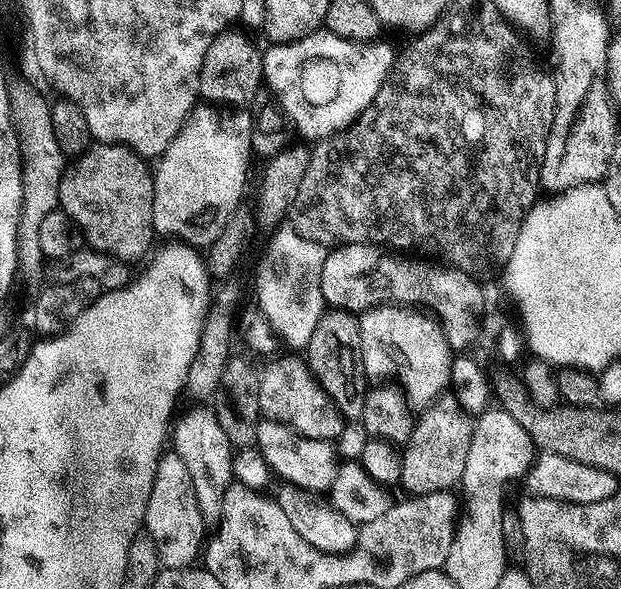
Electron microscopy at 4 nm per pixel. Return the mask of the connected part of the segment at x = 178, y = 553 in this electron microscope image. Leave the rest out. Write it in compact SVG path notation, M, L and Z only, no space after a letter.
M174 452L160 455L154 472L154 488L150 488L150 500L146 500L143 529L154 540L154 548L158 548L161 567L182 570L191 567L195 563L192 561L201 557L206 542L206 523L194 496L194 480L190 480L190 471Z

